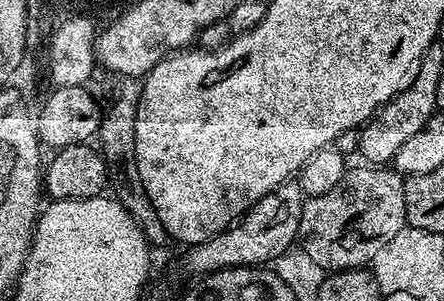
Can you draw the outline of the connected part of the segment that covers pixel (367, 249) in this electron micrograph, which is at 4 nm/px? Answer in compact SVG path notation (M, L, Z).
M362 164L359 170L347 169L332 192L303 201L297 241L300 246L302 242L301 253L315 267L323 266L326 272L353 270L365 267L374 251L388 244L406 225L403 175L390 168Z

